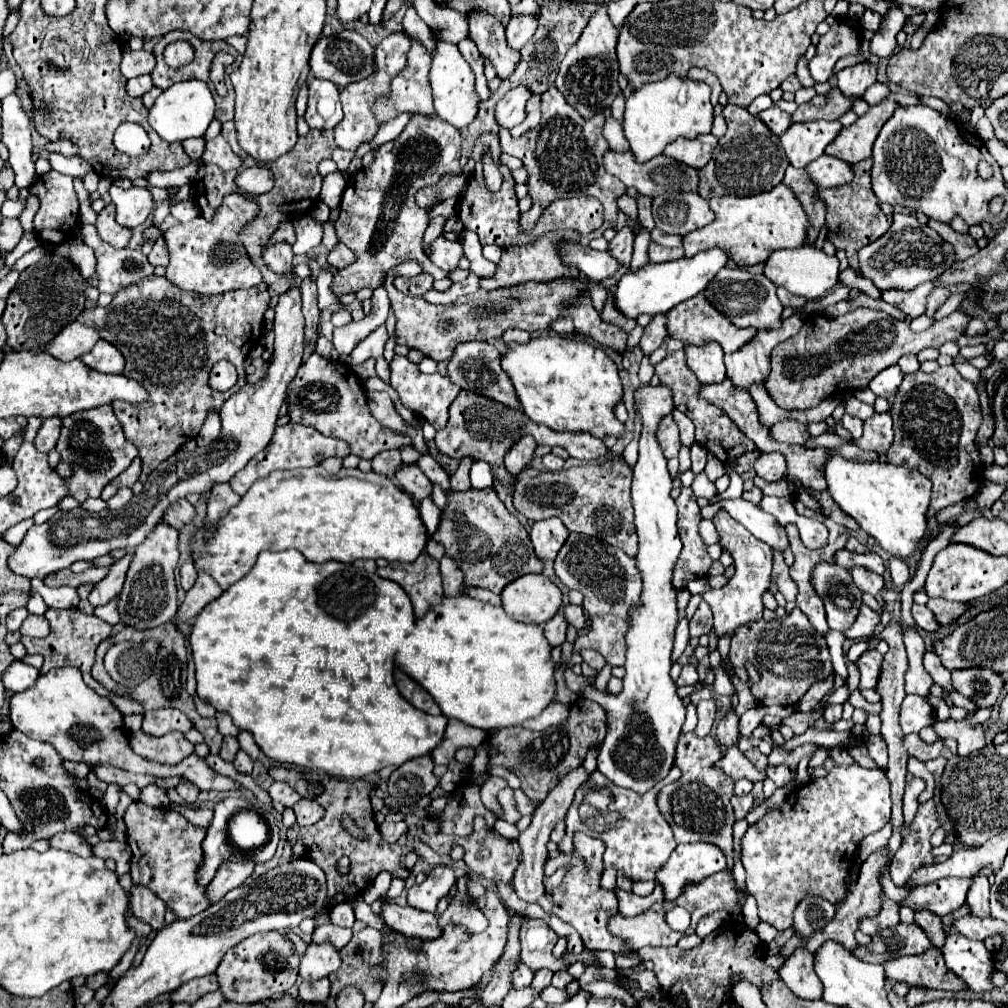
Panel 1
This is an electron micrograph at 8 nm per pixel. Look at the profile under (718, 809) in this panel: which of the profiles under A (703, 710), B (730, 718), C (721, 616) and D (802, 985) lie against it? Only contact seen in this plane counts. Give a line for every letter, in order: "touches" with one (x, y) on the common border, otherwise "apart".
A: touches (700, 736)
B: touches (719, 743)
C: apart
D: apart

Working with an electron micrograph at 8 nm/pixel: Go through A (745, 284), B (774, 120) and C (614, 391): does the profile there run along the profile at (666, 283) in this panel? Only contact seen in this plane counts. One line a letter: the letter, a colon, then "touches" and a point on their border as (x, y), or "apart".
A: touches (713, 278)
B: apart
C: apart

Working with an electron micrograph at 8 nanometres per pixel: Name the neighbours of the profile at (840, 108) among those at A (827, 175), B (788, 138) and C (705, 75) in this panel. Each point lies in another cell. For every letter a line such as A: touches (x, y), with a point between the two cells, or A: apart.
A: apart
B: touches (815, 120)
C: apart

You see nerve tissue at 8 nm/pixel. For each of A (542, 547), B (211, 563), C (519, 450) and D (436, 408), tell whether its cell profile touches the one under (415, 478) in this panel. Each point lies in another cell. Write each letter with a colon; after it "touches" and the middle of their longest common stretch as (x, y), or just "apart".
A: apart
B: touches (408, 493)
C: apart
D: apart

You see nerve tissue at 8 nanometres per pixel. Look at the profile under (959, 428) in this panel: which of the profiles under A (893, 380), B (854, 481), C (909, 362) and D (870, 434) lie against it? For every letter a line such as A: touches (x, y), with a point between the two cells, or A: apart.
A: touches (897, 388)
B: touches (920, 472)
C: touches (911, 372)
D: touches (893, 433)

